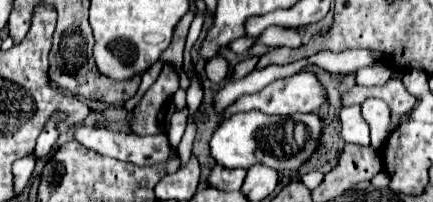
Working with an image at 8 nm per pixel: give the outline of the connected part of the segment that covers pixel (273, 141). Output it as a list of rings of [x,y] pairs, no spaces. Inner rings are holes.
[[[249,110],[249,112],[233,114],[229,120],[223,120],[219,124],[219,128],[213,132],[209,146],[211,146],[211,156],[215,158],[215,162],[223,164],[227,168],[245,168],[247,170],[255,164],[263,164],[263,166],[269,166],[277,172],[299,170],[313,156],[313,152],[317,152],[323,130],[325,130],[325,120],[317,114],[269,116],[269,114],[263,114],[257,110]],[[289,122],[303,122],[307,128],[307,134],[309,134],[305,146],[293,156],[289,156],[289,150],[287,150],[287,136],[289,134],[285,132],[285,128]]]

